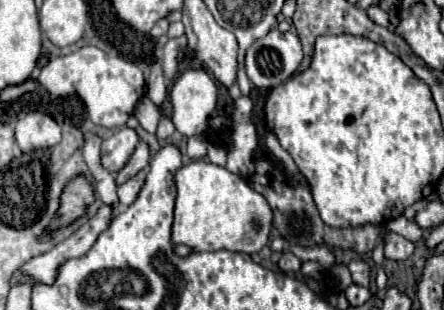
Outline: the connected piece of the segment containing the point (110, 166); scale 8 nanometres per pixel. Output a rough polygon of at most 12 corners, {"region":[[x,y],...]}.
{"region":[[124,126],[102,142],[102,164],[112,174],[128,162],[140,136]]}

